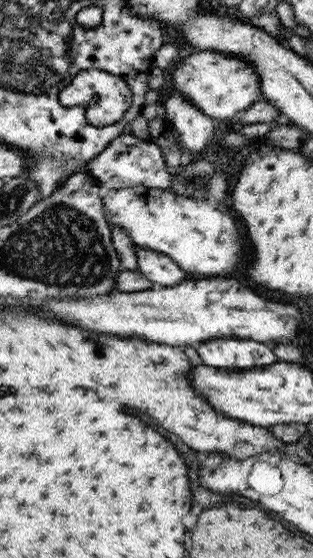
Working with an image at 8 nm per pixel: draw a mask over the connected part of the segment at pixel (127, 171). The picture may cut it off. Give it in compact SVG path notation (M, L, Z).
M125 133L110 142L100 155L88 163L84 163L84 167L80 167L79 171L82 170L86 170L98 178L98 182L105 190L140 185L168 190L168 187L172 185L172 174L166 170L166 161L162 156L162 150L158 148L158 144Z

